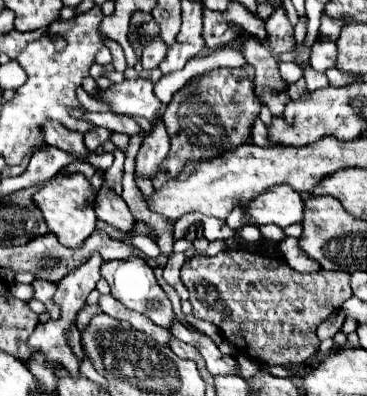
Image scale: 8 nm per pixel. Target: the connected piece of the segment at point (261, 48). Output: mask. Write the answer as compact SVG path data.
M244 36L242 54L246 62L256 70L254 88L260 102L266 104L274 116L284 116L284 106L290 102L290 96L288 84L278 72L278 58L274 58L266 44L256 42L252 36Z

